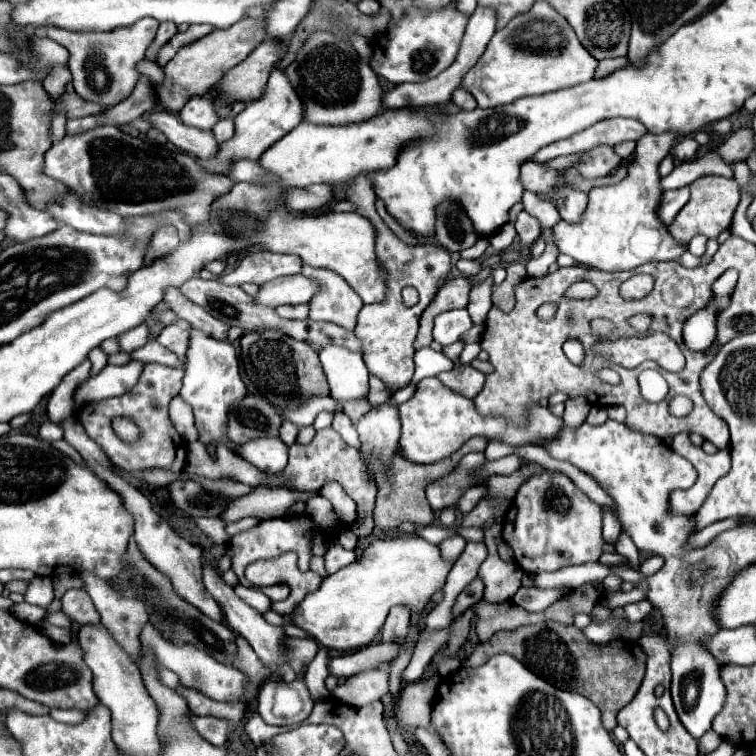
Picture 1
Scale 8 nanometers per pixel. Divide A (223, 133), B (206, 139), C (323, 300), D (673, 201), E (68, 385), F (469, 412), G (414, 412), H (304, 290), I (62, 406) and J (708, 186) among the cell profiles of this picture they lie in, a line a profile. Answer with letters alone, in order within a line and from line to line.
A
B
C
D
E I
F G
H
J

